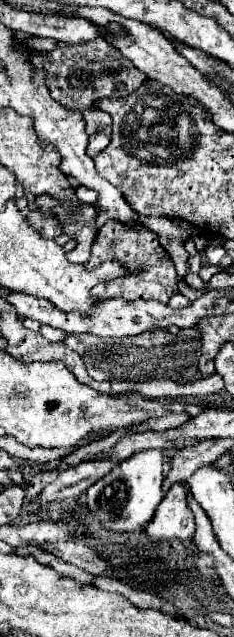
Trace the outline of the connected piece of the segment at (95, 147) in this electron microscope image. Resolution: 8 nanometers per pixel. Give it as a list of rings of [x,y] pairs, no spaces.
[[[85,110],[83,120],[87,124],[87,134],[89,134],[87,154],[95,158],[111,140],[111,116],[101,110]]]

